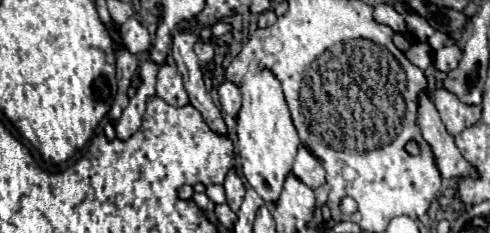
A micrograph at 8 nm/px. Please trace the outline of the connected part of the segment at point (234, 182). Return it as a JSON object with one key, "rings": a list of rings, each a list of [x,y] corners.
{"rings":[[[232,168],[232,172],[228,172],[226,180],[224,180],[224,190],[226,195],[226,204],[232,208],[232,212],[240,210],[240,204],[244,200],[246,188],[242,184],[242,178],[236,174],[236,170]]]}

